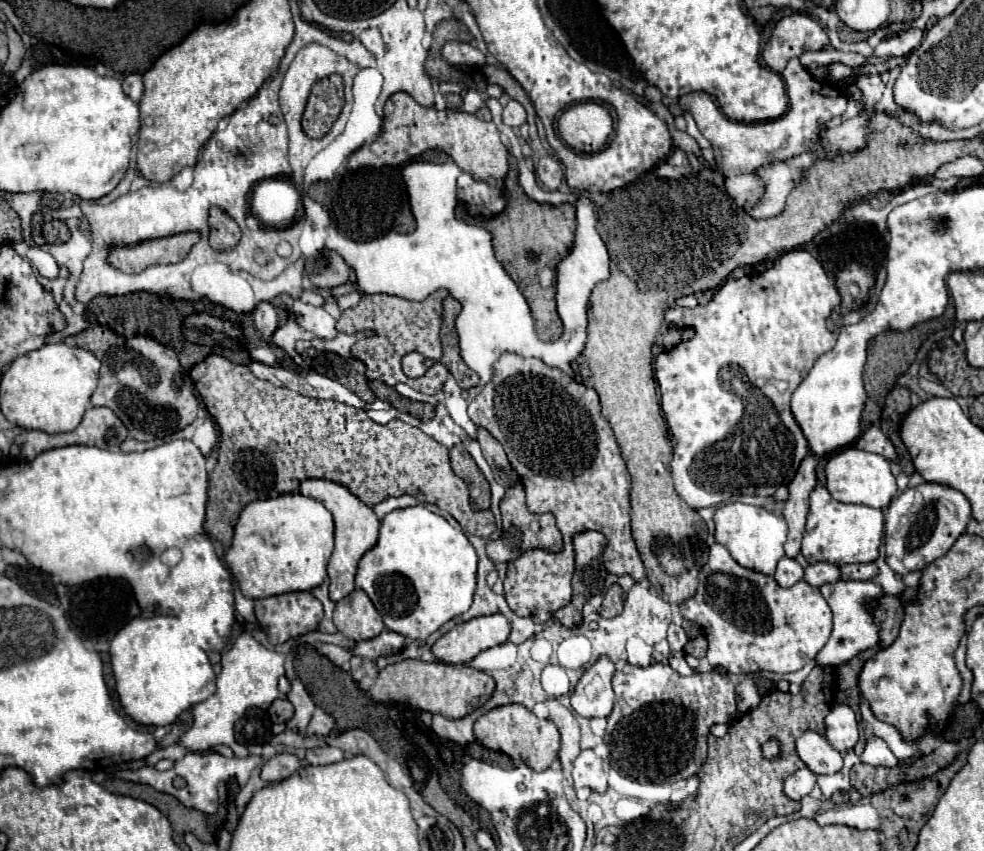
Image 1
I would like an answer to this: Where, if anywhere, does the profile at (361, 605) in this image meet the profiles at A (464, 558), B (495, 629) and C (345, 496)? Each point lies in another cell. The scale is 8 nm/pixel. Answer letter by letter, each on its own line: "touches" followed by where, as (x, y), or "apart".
A: touches (373, 605)
B: apart
C: touches (345, 596)

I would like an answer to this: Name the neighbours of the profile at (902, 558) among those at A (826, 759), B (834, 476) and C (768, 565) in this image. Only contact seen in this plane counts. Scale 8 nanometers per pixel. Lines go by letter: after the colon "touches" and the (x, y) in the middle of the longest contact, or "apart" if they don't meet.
A: apart
B: touches (890, 501)
C: apart

